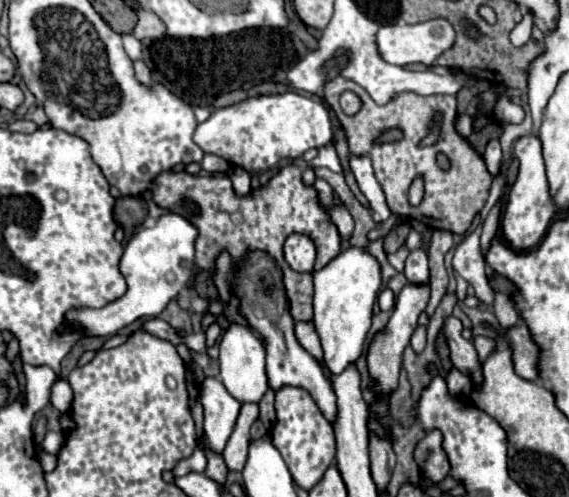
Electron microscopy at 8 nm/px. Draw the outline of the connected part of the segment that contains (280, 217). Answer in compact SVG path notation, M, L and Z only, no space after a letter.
M285 166L277 176L269 180L267 186L255 190L249 196L239 198L233 192L231 180L225 174L215 176L191 176L187 172L161 172L153 178L151 184L153 200L157 206L175 212L195 224L199 236L195 240L195 260L201 270L215 270L215 258L223 248L229 250L231 258L243 256L247 250L265 250L269 252L279 268L283 270L283 282L287 298L291 302L291 314L295 320L311 320L311 272L295 272L287 266L283 258L281 244L293 232L307 234L315 248L317 260L313 270L323 268L341 252L341 238L335 224L329 220L329 214L319 206L317 192L311 186L301 182L301 170L297 166Z

